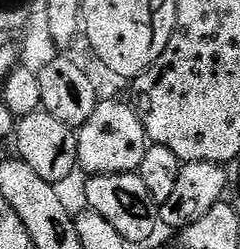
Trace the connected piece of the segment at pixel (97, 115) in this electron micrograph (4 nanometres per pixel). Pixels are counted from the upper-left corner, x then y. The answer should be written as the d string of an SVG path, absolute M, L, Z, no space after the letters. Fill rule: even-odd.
M104 98L95 106L93 117L78 128L79 154L78 166L88 176L93 175L129 175L138 172L141 160L149 146L145 125L138 111L130 102L122 103L119 99Z

